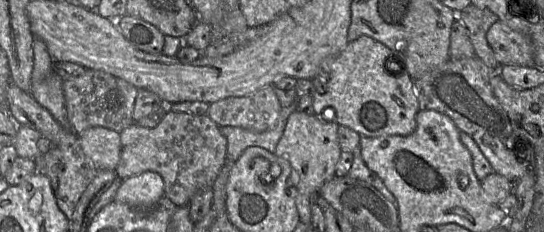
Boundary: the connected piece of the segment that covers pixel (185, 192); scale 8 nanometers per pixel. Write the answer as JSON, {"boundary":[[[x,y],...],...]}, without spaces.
{"boundary":[[[169,111],[155,127],[139,127],[134,123],[119,134],[122,151],[120,162],[114,170],[117,177],[124,180],[147,171],[159,174],[164,181],[165,197],[176,207],[188,205],[198,191],[213,188],[219,172],[227,162],[227,140],[220,126],[207,115]]]}

